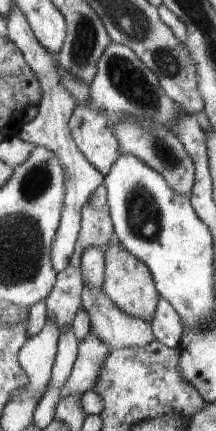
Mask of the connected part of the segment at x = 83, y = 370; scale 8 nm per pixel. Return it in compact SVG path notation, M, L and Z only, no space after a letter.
M90 331L79 342L78 357L72 374L60 390L60 399L92 391L108 352L107 345Z

